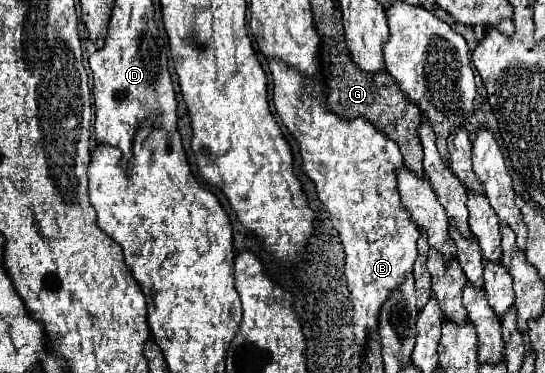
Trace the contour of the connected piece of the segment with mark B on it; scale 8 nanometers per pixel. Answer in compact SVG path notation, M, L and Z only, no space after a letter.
M269 62L273 74L273 102L277 114L281 116L287 130L295 136L301 148L303 170L315 182L319 200L331 214L331 222L339 232L345 248L345 278L349 282L349 292L353 300L353 328L363 350L367 350L367 338L371 330L377 330L381 306L387 302L391 292L405 282L405 276L413 272L413 262L417 258L417 238L419 228L409 222L407 212L401 206L397 192L397 170L403 166L399 146L391 142L383 132L375 130L367 120L339 120L327 106L327 88L319 80L309 80L301 76L295 68L283 62Z

